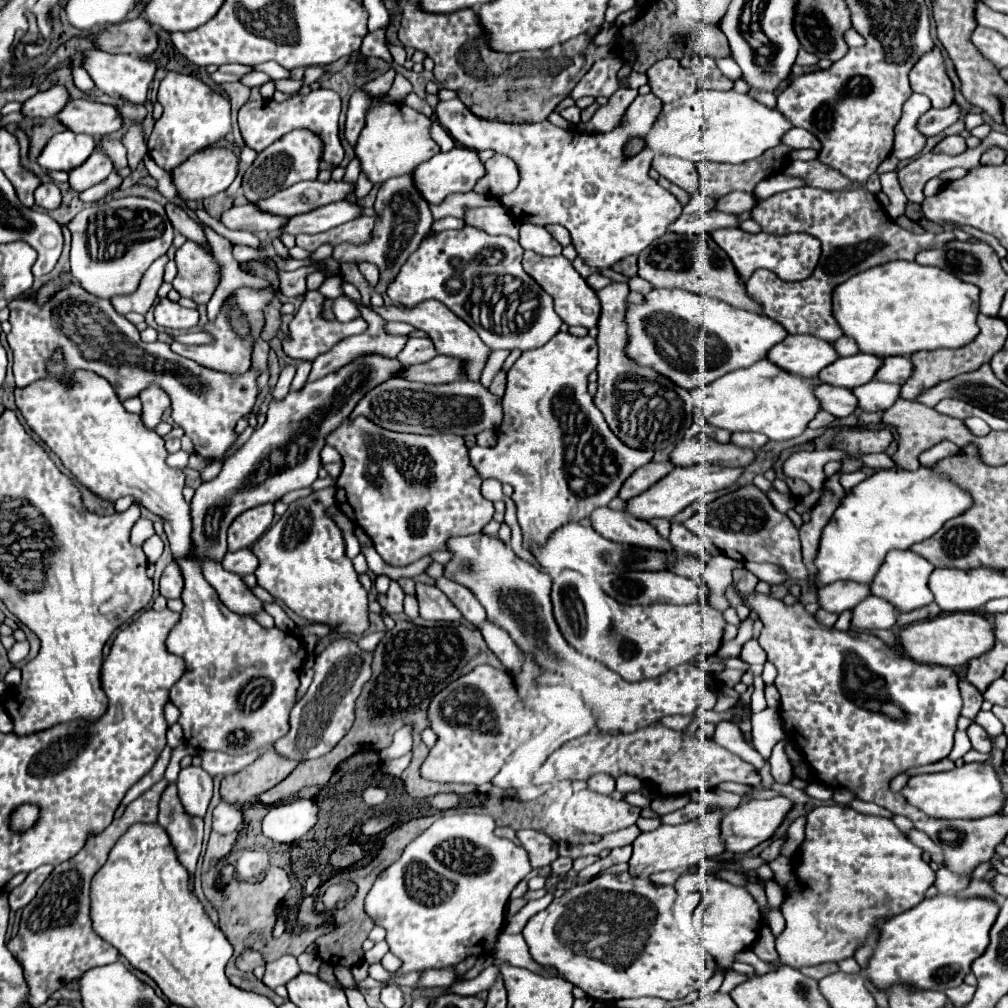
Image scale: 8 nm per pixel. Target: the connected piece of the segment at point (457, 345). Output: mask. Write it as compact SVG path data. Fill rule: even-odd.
M426 300L426 302L422 302L416 308L380 306L380 308L372 308L372 310L378 312L384 320L406 322L406 324L416 326L418 330L424 330L432 338L438 354L462 358L466 362L466 378L468 380L480 380L480 372L482 372L488 356L492 354L492 350L486 348L486 344L480 340L480 336L476 336L476 332L472 332L472 328L468 328L468 324L464 324L464 320L460 320L456 314L448 312L448 308L444 308L444 304L440 304L436 300Z

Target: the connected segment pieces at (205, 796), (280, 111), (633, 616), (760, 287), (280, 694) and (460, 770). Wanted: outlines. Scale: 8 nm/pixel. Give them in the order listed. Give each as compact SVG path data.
M188 766L180 770L178 776L178 798L188 816L204 818L208 804L212 800L212 778L196 766Z
M312 90L306 96L294 96L286 102L274 102L274 100L256 100L246 102L238 112L238 124L240 132L250 148L256 152L262 152L272 142L276 142L280 136L296 130L296 128L308 128L310 132L316 132L324 144L322 160L330 166L338 166L344 158L344 150L338 138L338 114L340 114L340 96L332 90Z
M562 570L554 576L552 606L566 642L580 654L606 664L628 682L656 678L670 668L692 663L696 656L714 656L726 626L722 612L704 604L622 606L600 588L588 586L584 576L574 570Z
M864 186L848 192L824 192L820 188L794 188L774 194L750 212L764 232L784 235L806 232L822 242L822 256L816 272L804 282L784 282L770 270L756 270L746 282L746 292L762 304L762 314L780 322L790 334L814 334L822 340L836 342L844 332L832 316L832 292L844 280L872 266L890 260L914 260L920 250L940 248L956 240L952 230L942 234L914 234L900 228Z
M176 560L184 576L184 610L180 622L170 632L166 646L172 654L186 660L184 676L172 686L170 700L180 710L178 724L184 730L186 744L196 750L222 750L226 754L246 754L252 750L268 750L288 732L288 714L294 706L296 688L300 684L298 670L306 656L304 644L290 632L278 628L262 628L250 616L232 614L218 600L214 588L202 578L198 560Z
M476 666L470 674L460 676L456 682L448 684L444 692L434 696L428 710L428 718L432 722L432 730L438 732L438 744L430 750L430 756L420 768L420 774L428 780L438 782L468 782L468 784L490 782L506 764L506 760L512 756L512 752L526 740L530 740L532 734L532 722L530 722L532 710L526 708L524 702L520 700L512 676L492 666Z

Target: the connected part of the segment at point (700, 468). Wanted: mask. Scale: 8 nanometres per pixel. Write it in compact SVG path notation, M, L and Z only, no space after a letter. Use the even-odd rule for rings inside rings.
M694 464L688 468L676 468L674 472L658 480L652 488L648 488L644 494L628 500L626 510L640 520L652 520L652 518L670 520L674 514L678 514L680 510L684 510L704 494L732 486L742 476L742 472L744 468L724 468L724 466L712 466L712 464Z

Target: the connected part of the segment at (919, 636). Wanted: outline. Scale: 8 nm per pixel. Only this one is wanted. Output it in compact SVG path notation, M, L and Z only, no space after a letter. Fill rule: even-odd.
M952 612L946 616L938 616L934 620L918 622L900 630L900 642L906 656L922 664L940 664L940 666L964 666L976 656L992 650L992 618L976 612Z

